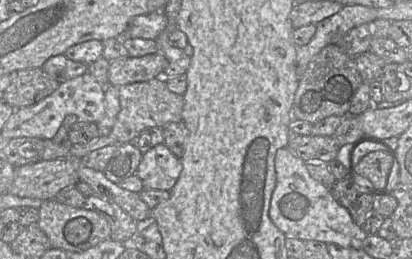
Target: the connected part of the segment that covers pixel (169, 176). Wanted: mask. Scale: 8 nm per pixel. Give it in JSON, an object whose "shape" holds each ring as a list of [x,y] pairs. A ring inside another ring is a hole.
{"shape":[[[158,144],[147,151],[141,159],[136,175],[142,180],[145,190],[170,191],[182,171],[182,163],[165,145]]]}

